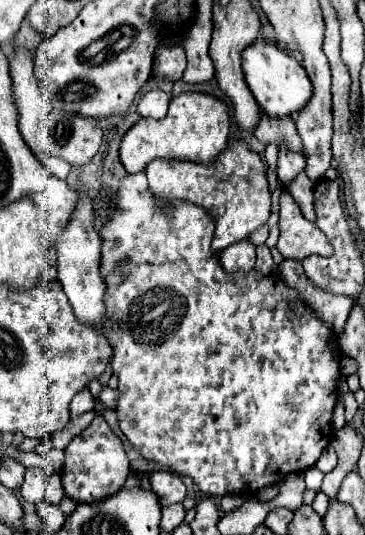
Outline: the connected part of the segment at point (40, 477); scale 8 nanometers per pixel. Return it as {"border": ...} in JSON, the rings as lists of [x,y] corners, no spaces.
{"border":[[[27,468],[25,470],[25,480],[21,486],[21,496],[27,502],[39,502],[45,498],[45,488],[47,488],[47,478],[49,474],[43,468]]]}

